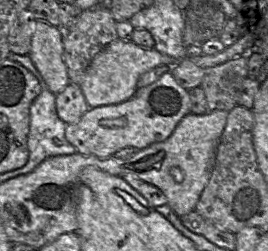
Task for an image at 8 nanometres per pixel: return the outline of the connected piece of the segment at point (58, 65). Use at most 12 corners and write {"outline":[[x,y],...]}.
{"outline":[[37,20],[29,53],[57,95],[71,82],[63,30]]}

